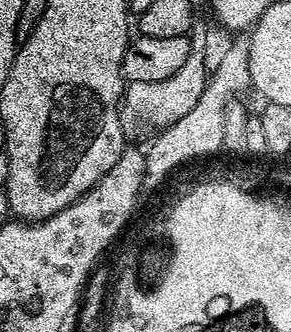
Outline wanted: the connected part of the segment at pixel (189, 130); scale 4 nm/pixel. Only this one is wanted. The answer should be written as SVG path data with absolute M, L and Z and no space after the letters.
M234 38L220 66L209 75L204 94L200 94L200 102L196 102L196 106L192 106L184 118L157 133L154 145L146 152L147 181L162 180L173 168L178 168L197 156L210 156L214 151L219 151L224 138L224 108L227 101L250 87L250 45L245 39Z

